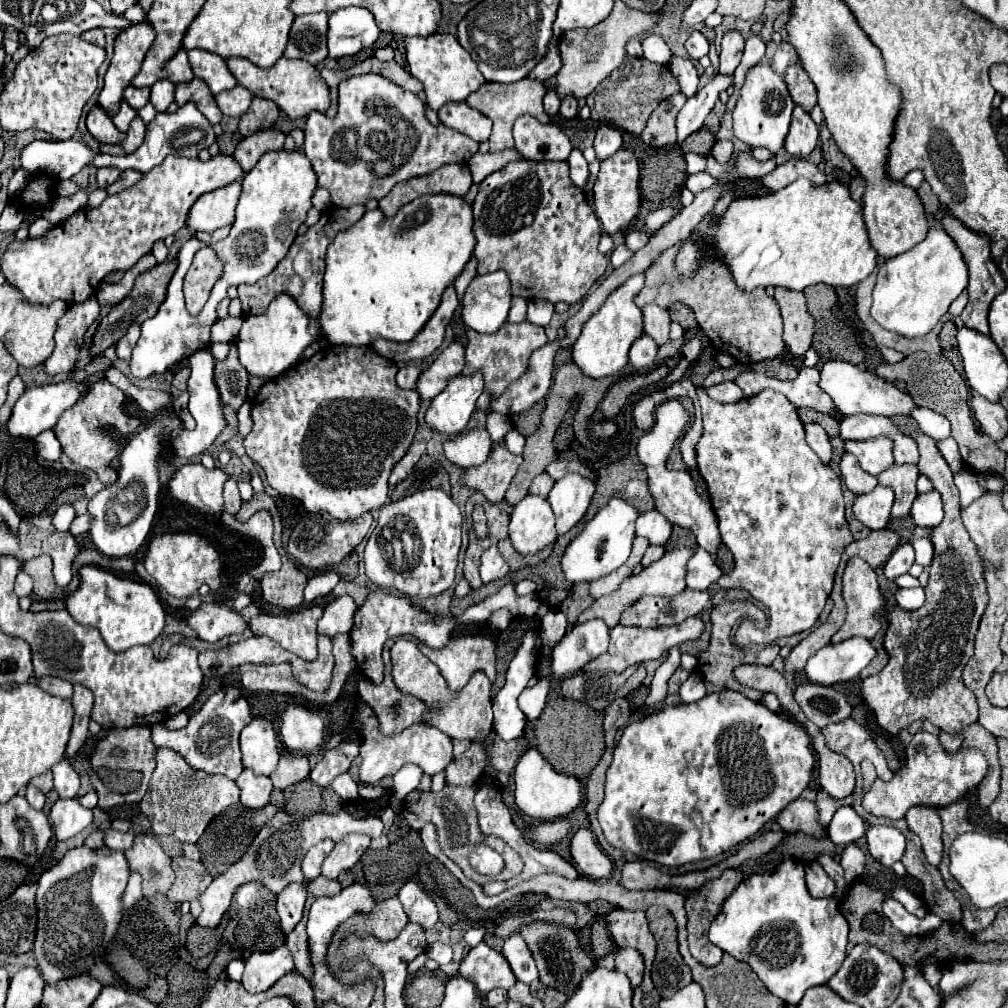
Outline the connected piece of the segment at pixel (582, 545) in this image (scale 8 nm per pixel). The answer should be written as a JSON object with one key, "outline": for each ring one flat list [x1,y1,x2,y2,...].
{"outline":[[612,498,604,508,598,510,598,514,584,526,584,530,566,548,562,556,564,576,570,582,594,582,606,576,608,572,620,568,632,552,632,542,636,538,634,522,638,516,640,512,636,506,628,504,622,498]]}

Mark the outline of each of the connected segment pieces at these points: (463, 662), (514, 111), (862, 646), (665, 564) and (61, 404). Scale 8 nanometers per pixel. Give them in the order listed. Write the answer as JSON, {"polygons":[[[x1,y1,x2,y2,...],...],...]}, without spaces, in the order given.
{"polygons":[[[410,636,430,662,434,662,440,674,446,678,452,690,462,690,470,676,478,670,486,672,490,682,496,680,496,642,484,636,462,636,450,640,442,650,434,650]],[[524,78,524,80,514,82,510,86,502,86,502,84,482,84,482,88,478,88,478,92,474,92,474,96,468,96,466,98,466,104,470,104,470,108,482,112,484,116,488,116,494,122,492,136,490,136,490,152,500,152,500,150,506,150,506,148,514,148,512,124,520,116,530,114,536,120,540,120,542,124,550,122,550,118,548,118,548,114,544,112,544,106,542,106,544,94,546,94,546,88,544,88,542,82]],[[848,638,838,644,820,648,806,662,806,676,824,686,854,680,874,658,876,650,866,638]],[[696,544,696,546,692,546,692,548,674,548,674,550,666,552,666,554,664,554,658,562,654,562,650,568,642,570,638,576,626,578,614,592,606,594,604,598,598,598,590,608,584,610,584,614,580,614,578,622,584,622,586,618,588,618,588,620,590,620,590,618,602,618,602,620,606,620,608,628,614,628,614,626,618,624,618,616,622,614,622,608,630,606,634,600,638,600,638,598,642,598,642,596,666,596,666,598,670,598,670,596,682,592,682,590,686,588,686,580,684,580,686,564,688,564,688,560,694,556,694,552,696,552,698,548,700,548,700,546]],[[74,378,62,380,62,382,52,382,52,384,44,384,44,386,30,386,26,388,26,392,18,398,14,410,12,410,12,418,8,420,8,430,12,436,18,438,36,438,40,432,54,428,54,424,58,422,58,416,74,406,82,396,86,396,90,392,90,382,78,382]]]}

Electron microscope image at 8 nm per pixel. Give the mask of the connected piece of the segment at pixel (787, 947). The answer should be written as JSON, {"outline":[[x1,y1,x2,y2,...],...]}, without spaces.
{"outline":[[786,860,778,866,778,870,754,874,736,886,710,926,710,942,736,960,746,962,774,996,780,996,786,1004,798,1004,808,988,826,984,842,966,846,958,848,924,834,898,816,900,808,894,804,864,798,860]]}

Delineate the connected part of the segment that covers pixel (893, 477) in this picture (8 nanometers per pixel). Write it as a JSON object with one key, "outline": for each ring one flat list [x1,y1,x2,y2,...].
{"outline":[[892,464,888,470,884,470,878,476,880,484,886,484,894,490,896,500,892,506,892,518,906,518,910,512,910,504,918,496,916,492,916,478,918,478,918,468,912,464]]}

